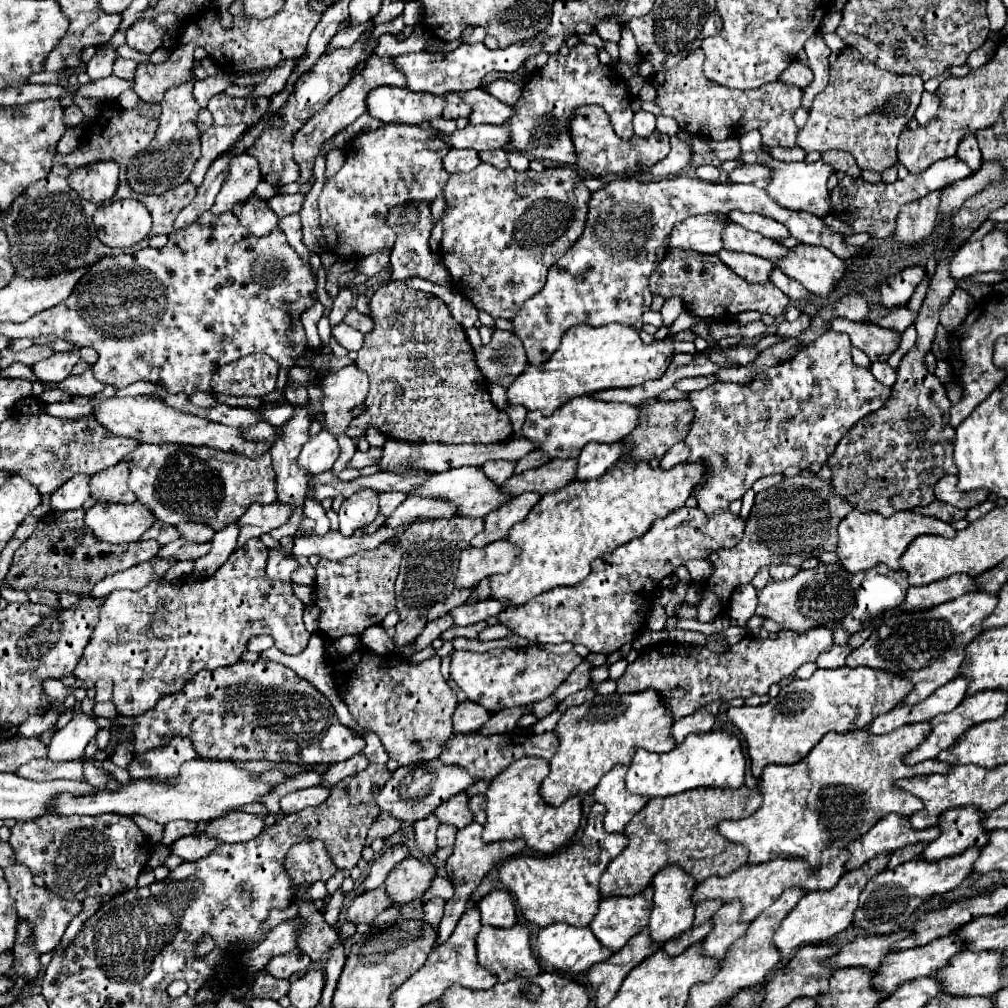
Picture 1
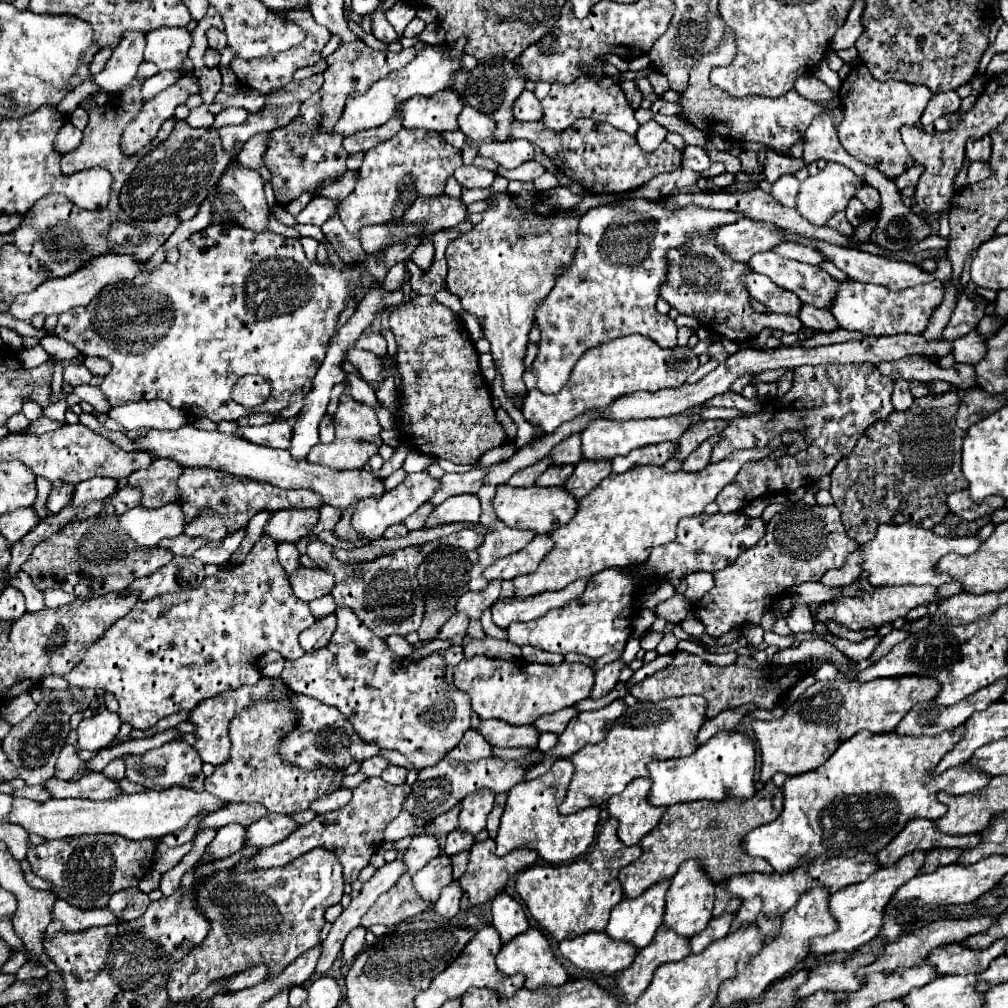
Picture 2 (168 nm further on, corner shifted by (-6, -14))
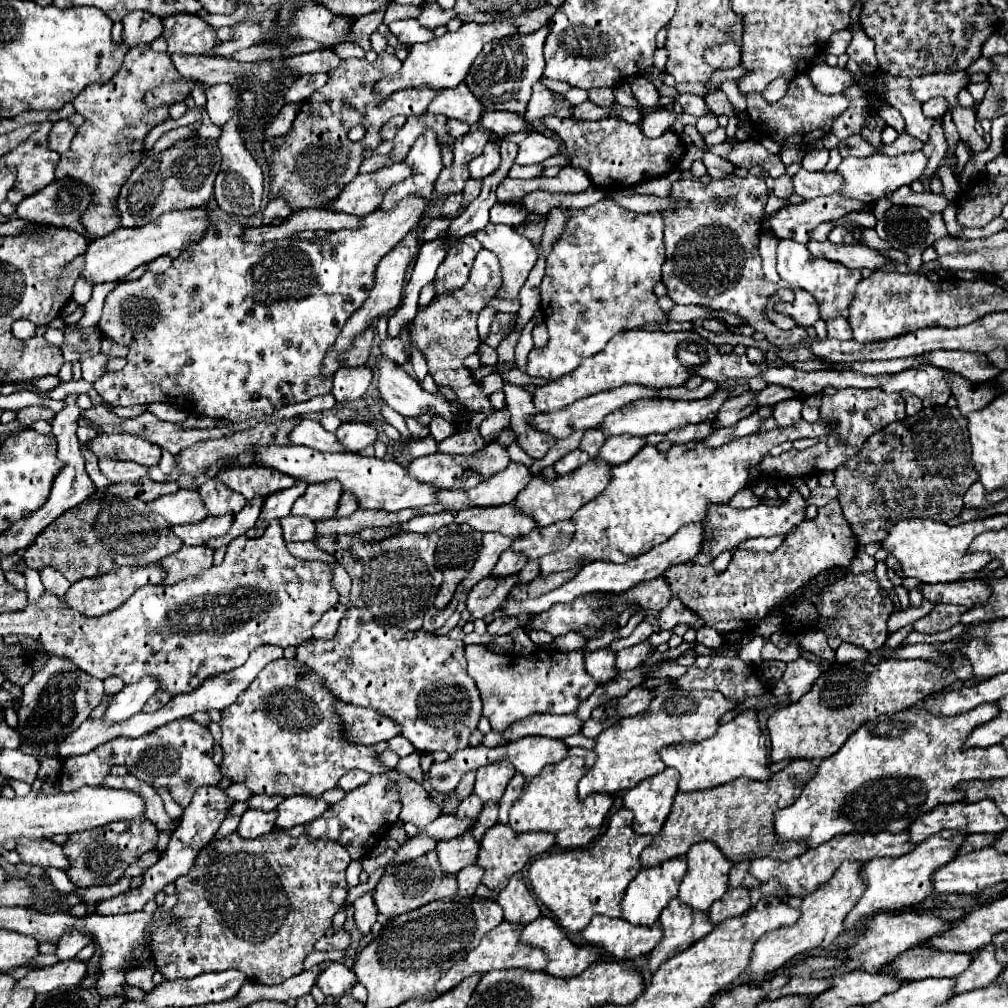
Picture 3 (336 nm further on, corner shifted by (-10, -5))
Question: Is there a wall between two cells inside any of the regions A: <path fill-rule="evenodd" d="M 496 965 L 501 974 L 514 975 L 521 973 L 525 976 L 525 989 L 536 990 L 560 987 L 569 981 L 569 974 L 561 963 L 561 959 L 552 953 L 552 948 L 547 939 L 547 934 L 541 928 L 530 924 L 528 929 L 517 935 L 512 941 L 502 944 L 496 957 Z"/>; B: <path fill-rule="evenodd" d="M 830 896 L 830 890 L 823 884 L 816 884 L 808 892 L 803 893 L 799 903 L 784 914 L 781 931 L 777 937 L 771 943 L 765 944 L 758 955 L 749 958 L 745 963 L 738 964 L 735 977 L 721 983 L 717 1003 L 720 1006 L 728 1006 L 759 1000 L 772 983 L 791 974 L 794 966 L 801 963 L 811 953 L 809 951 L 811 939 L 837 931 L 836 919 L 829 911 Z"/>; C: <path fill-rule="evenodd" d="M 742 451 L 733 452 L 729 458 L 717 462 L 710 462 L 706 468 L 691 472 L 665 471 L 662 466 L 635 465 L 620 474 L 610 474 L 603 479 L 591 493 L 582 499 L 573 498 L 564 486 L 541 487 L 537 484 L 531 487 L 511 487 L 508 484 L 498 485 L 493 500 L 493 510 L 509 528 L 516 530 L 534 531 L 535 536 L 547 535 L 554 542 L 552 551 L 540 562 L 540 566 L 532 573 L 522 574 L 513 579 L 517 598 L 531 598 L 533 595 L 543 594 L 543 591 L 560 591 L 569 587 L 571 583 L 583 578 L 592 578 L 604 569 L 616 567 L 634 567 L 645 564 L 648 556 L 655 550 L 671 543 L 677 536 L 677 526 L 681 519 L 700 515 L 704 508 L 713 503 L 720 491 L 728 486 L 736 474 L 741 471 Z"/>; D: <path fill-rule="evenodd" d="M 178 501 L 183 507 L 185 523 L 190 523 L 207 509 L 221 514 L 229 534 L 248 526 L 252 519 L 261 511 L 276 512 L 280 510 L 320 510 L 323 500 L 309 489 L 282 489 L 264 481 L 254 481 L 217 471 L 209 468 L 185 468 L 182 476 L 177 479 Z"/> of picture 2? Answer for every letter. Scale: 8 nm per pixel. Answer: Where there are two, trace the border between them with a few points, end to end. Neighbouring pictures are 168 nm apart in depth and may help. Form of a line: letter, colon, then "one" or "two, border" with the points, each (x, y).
A: one
B: one
C: two, border (579, 500), (575, 514), (566, 523), (548, 533)
D: one

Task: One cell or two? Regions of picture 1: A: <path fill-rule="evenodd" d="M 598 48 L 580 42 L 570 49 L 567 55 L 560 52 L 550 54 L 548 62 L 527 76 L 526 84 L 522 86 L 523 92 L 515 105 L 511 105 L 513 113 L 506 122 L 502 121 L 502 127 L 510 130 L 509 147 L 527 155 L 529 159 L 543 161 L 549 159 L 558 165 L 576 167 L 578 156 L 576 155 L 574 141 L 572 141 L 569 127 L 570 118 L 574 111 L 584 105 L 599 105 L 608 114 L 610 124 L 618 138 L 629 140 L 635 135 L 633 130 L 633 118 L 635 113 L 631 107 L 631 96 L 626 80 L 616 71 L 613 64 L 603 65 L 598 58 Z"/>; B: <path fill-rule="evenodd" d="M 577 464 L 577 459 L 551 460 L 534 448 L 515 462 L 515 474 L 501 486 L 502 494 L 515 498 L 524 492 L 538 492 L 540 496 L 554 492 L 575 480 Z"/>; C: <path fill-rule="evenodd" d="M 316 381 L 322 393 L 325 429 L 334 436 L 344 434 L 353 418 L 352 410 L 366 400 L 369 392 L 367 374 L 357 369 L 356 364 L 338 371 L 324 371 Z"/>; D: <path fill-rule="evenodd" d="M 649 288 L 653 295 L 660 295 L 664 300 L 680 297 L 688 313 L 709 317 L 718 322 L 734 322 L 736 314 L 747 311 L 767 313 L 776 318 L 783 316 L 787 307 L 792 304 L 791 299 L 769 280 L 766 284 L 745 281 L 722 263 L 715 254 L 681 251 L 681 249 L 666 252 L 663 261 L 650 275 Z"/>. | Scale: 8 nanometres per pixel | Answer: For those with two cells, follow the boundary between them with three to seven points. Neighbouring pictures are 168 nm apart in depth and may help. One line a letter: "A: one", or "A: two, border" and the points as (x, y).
A: one
B: two, border (550, 460), (537, 467), (515, 474)
C: one
D: one

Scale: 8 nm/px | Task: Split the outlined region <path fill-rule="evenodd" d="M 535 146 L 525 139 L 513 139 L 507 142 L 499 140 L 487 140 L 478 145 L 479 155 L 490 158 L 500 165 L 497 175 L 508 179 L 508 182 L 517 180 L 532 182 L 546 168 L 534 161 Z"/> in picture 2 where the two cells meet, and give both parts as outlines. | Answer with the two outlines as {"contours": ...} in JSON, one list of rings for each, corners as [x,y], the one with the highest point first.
{"contours":[[[[513,139],[507,142],[487,140],[478,145],[479,155],[496,161],[503,169],[516,169],[516,167],[533,161],[535,146],[525,139]]],[[[527,161],[526,163],[522,163],[522,165],[516,167],[516,169],[503,169],[500,166],[497,169],[497,175],[501,175],[508,179],[508,182],[512,180],[517,180],[521,182],[532,182],[537,177],[540,177],[542,173],[545,173],[546,168],[540,163],[536,163],[536,161]]]]}

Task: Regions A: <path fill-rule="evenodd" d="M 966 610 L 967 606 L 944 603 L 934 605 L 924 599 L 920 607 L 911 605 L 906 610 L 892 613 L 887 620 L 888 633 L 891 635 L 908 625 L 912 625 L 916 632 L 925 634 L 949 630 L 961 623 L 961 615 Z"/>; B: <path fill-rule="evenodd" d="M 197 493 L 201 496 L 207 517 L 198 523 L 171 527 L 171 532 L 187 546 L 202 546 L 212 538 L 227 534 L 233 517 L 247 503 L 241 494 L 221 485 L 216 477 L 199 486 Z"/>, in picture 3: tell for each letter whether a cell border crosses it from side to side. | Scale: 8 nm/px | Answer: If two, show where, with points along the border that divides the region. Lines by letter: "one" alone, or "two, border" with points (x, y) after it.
A: two, border (934, 605), (928, 613), (910, 624)
B: two, border (207, 517), (218, 516), (224, 513), (228, 513), (232, 517)

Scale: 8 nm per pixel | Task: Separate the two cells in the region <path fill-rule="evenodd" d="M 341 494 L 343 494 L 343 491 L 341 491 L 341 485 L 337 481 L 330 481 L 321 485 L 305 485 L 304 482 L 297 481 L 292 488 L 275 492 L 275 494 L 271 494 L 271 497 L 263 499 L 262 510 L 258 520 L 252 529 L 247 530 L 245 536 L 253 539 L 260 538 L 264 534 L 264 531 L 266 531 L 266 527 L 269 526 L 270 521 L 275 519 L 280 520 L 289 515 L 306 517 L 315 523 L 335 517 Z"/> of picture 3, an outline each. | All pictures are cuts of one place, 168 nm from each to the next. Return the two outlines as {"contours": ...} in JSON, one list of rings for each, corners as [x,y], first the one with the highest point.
{"contours":[[[[297,481],[292,488],[287,490],[281,490],[271,494],[271,497],[263,499],[262,510],[256,521],[256,524],[252,529],[248,529],[245,536],[247,538],[260,538],[266,527],[269,526],[269,522],[275,519],[282,519],[285,516],[290,515],[290,511],[297,498],[304,494],[307,485],[302,481]]],[[[337,481],[321,485],[307,485],[304,494],[294,502],[290,515],[306,517],[315,523],[335,517],[341,494],[343,491]]]]}

